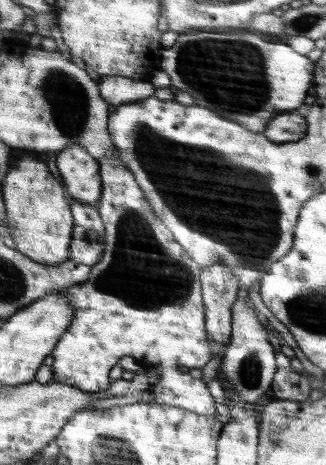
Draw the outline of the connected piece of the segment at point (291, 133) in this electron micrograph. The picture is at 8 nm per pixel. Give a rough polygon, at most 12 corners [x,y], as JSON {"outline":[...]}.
{"outline":[[292,111],[276,117],[264,135],[286,144],[306,136],[304,114]]}

